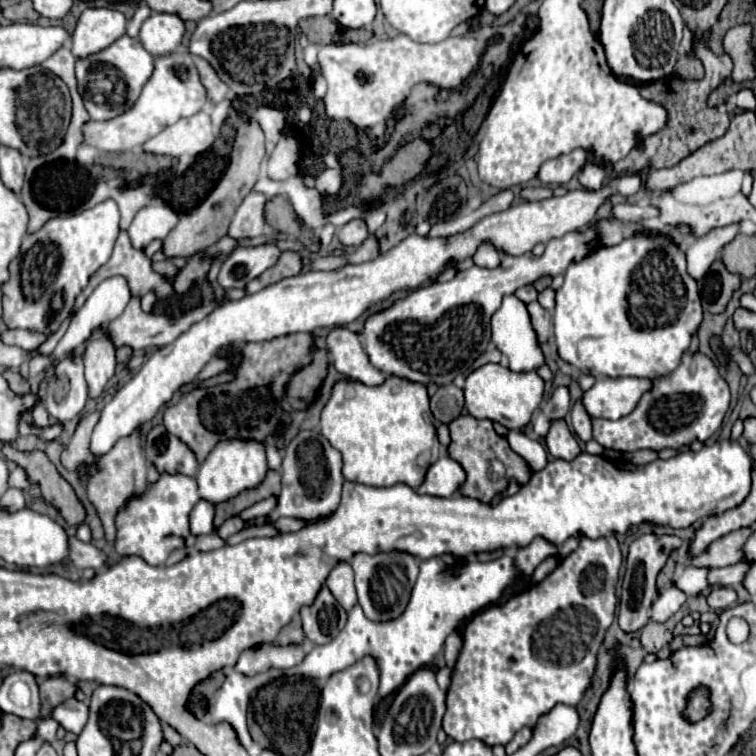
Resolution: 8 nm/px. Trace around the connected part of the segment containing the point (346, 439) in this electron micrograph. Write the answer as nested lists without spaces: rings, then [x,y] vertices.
[[[387,377],[387,383],[383,383],[383,387],[367,387],[349,379],[339,381],[333,387],[331,399],[321,413],[321,433],[335,449],[341,451],[345,479],[373,487],[391,487],[395,483],[407,483],[409,487],[417,489],[423,483],[427,469],[437,461],[441,451],[435,419],[429,411],[429,395],[425,385],[407,383],[399,377]]]

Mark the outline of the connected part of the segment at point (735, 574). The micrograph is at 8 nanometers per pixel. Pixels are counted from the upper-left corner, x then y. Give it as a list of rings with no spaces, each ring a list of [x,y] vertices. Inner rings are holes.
[[[735,563],[735,565],[723,567],[723,569],[709,569],[707,583],[711,587],[733,587],[733,585],[741,583],[747,567],[749,567],[749,563]]]

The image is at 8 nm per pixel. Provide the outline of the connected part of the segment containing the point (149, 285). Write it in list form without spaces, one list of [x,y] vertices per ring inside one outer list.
[[[127,231],[119,233],[119,239],[115,243],[115,251],[109,259],[109,263],[105,263],[91,279],[89,285],[81,291],[81,295],[75,301],[73,311],[79,311],[81,305],[85,303],[85,299],[89,297],[89,293],[103,281],[109,277],[121,275],[127,279],[129,287],[131,287],[131,295],[135,297],[143,297],[145,293],[153,291],[157,295],[157,299],[167,299],[167,297],[175,297],[175,289],[173,285],[159,273],[155,273],[151,269],[151,261],[145,257],[143,251],[133,249]]]

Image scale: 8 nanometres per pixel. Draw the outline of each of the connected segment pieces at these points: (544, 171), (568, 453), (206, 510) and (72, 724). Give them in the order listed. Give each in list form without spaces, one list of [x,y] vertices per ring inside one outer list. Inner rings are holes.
[[[575,149],[569,155],[561,155],[543,163],[537,179],[543,185],[565,185],[585,165],[585,161],[587,161],[587,151]]]
[[[563,419],[559,423],[553,423],[551,425],[551,431],[549,431],[547,439],[545,439],[545,445],[547,445],[549,453],[555,459],[573,461],[581,453],[577,439],[571,435],[571,431],[567,429],[567,425],[565,425]]]
[[[199,501],[195,505],[195,511],[191,511],[191,533],[205,535],[211,531],[213,531],[213,507],[211,503]]]
[[[73,697],[73,699],[67,699],[67,701],[59,703],[59,705],[53,709],[51,717],[57,719],[57,721],[65,727],[65,731],[79,735],[81,729],[85,727],[85,723],[87,723],[89,707]]]

